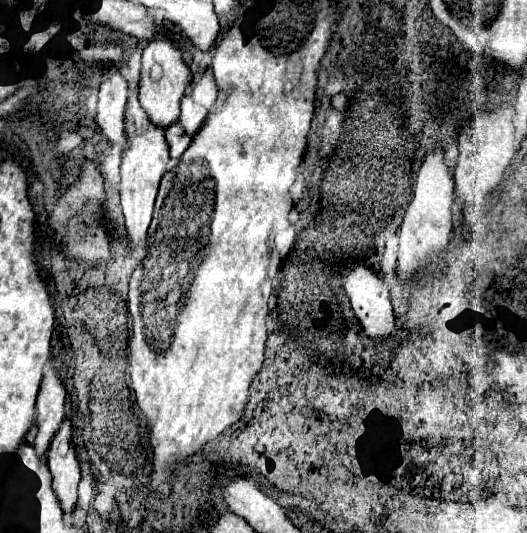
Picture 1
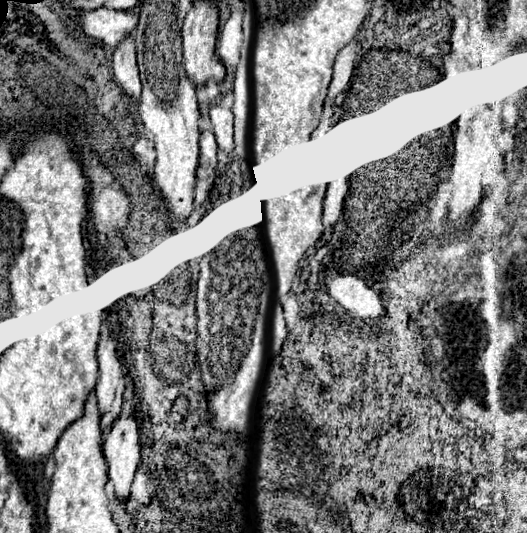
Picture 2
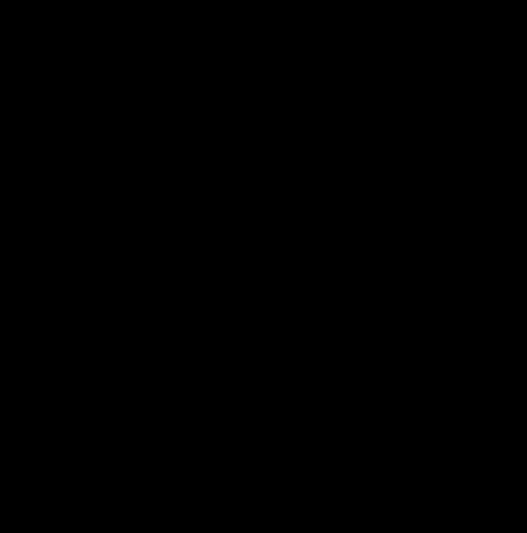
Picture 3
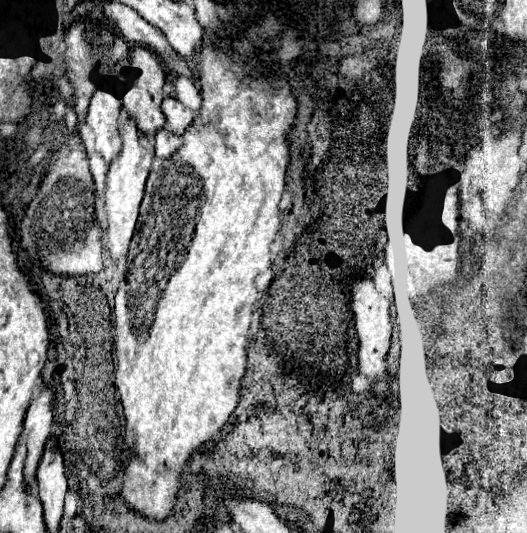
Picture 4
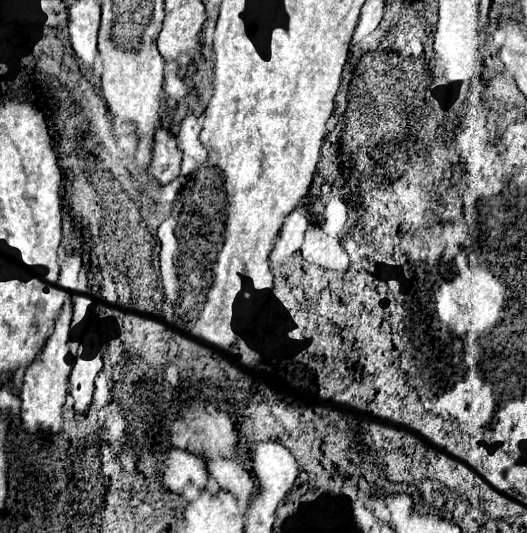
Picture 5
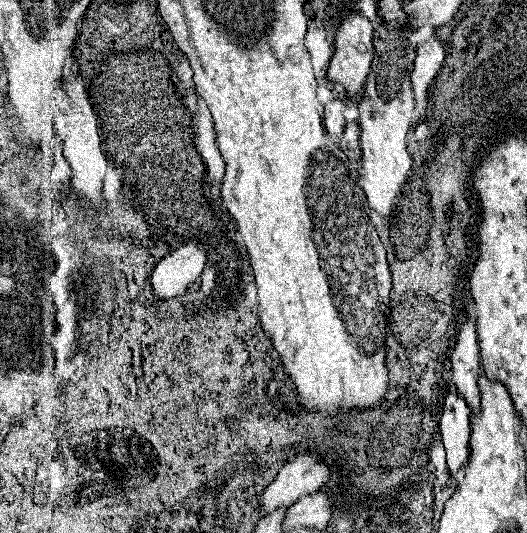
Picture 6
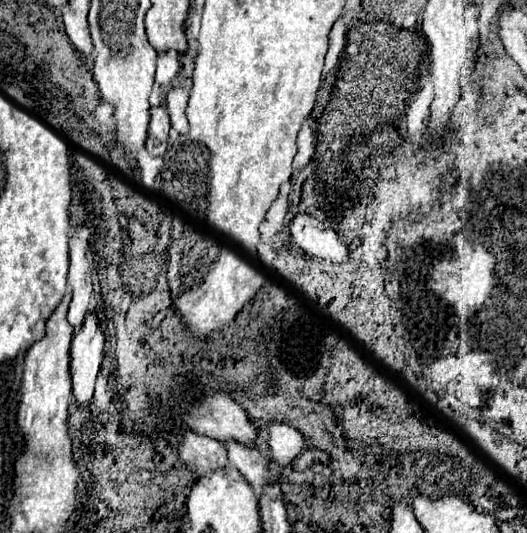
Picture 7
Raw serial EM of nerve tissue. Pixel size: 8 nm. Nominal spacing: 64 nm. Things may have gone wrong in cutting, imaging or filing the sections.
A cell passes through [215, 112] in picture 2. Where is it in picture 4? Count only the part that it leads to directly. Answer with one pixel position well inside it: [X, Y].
[179, 117]

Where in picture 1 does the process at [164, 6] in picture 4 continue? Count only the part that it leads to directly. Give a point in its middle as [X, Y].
[196, 19]

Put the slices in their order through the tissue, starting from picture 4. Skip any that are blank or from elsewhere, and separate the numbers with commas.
4, 1, 6, 2, 7, 5

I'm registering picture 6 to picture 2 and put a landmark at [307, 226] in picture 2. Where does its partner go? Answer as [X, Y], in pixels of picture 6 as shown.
[232, 187]

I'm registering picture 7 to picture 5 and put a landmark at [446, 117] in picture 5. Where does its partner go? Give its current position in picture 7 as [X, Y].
[438, 87]

